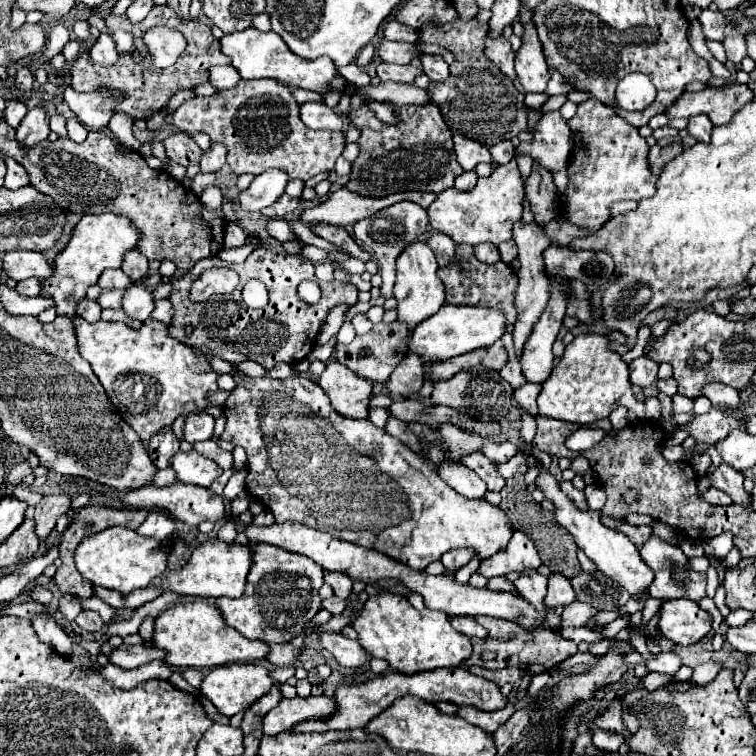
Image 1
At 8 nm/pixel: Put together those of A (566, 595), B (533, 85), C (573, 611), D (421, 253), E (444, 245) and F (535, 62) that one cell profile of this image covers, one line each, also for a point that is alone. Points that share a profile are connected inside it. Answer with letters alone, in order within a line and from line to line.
A
B F
C
D
E

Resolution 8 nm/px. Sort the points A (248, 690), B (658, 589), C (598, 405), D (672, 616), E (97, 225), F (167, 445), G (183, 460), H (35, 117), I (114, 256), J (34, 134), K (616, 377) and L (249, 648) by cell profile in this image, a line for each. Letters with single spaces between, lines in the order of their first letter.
A
B
C K
D
E I
F
G
H J
L

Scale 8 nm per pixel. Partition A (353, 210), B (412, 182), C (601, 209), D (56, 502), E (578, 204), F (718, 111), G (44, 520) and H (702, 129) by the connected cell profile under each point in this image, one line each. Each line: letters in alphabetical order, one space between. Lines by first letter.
A
B
C E
D G
F
H

